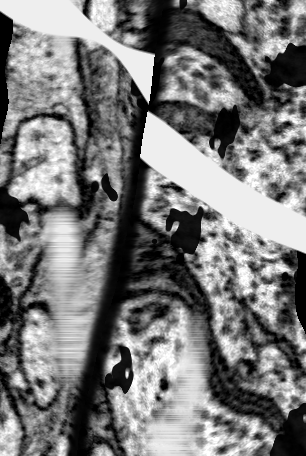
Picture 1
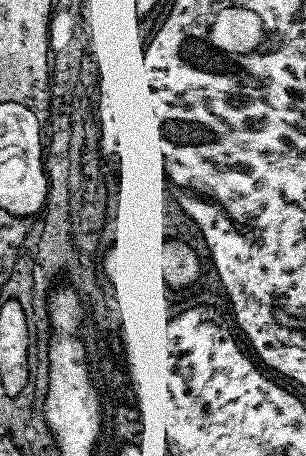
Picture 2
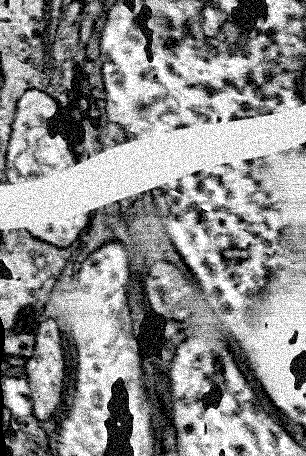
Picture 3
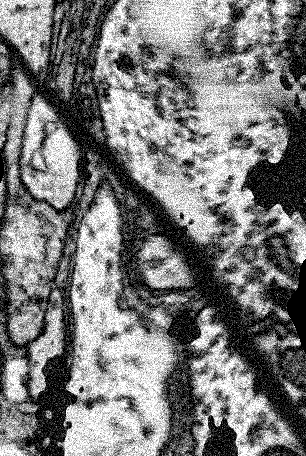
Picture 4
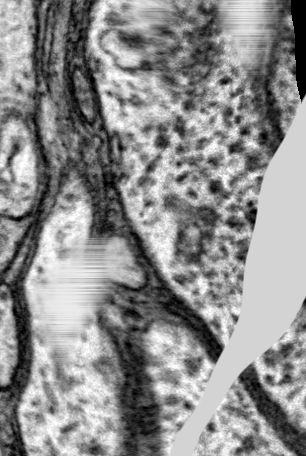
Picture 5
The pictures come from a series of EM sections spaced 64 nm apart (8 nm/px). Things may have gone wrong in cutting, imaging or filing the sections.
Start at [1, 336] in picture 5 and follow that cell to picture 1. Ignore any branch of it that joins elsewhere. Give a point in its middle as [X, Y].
[39, 362]

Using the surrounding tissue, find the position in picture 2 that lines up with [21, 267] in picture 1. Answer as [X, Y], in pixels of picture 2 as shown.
[3, 253]

